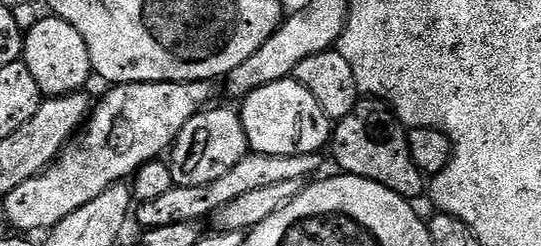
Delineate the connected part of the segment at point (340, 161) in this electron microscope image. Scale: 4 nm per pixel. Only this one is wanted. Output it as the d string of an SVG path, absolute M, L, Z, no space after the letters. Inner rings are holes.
M363 98L354 107L353 114L347 114L334 125L329 153L340 173L372 180L393 190L404 200L415 202L422 192L424 195L428 191L429 184L423 172L417 170L413 154L409 154L407 133L408 129L383 101Z

